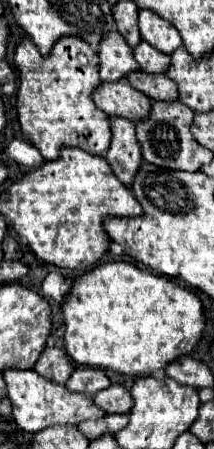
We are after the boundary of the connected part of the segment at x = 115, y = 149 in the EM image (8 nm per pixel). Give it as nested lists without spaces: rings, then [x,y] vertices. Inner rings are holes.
[[[115,117],[111,119],[111,131],[113,131],[113,139],[105,159],[111,165],[117,179],[123,185],[131,187],[135,173],[143,163],[139,141],[135,141],[135,123],[129,119]]]

